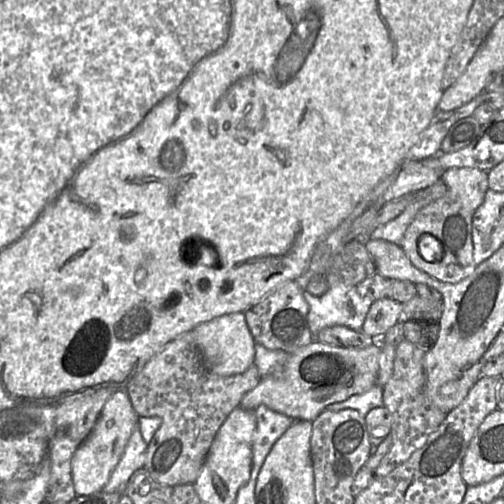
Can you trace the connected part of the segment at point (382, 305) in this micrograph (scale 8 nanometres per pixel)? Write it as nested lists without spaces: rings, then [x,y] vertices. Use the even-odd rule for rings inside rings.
[[[381,298],[372,303],[362,331],[372,338],[380,339],[389,328],[402,319],[402,304],[391,298]]]

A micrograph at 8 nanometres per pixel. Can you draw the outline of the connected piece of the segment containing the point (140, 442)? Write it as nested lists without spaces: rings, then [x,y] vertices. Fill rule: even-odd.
[[[135,426],[118,464],[102,491],[125,494],[132,474],[145,466],[146,451],[147,443],[143,440],[139,427]]]

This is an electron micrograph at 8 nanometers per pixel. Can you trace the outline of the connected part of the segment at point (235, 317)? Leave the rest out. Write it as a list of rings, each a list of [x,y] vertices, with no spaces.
[[[232,313],[197,325],[192,331],[202,361],[213,374],[222,377],[244,373],[255,360],[255,341],[244,313]]]

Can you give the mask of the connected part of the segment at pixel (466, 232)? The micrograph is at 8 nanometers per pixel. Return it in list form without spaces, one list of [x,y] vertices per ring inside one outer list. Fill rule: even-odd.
[[[450,168],[443,172],[440,180],[447,187],[446,194],[420,209],[404,233],[401,248],[413,266],[451,284],[459,283],[474,272],[477,265],[473,258],[472,218],[489,189],[487,172],[477,168]],[[423,234],[431,234],[441,242],[443,257],[440,261],[428,262],[420,255],[418,240]]]

